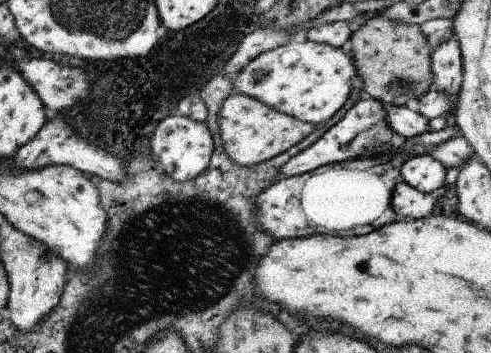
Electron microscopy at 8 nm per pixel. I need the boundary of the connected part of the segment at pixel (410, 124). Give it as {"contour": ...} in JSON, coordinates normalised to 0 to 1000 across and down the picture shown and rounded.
{"contour":[[[835,297],[825,303],[788,303],[786,331],[792,357],[798,357],[813,394],[847,388],[876,368],[876,337],[849,317]]]}

